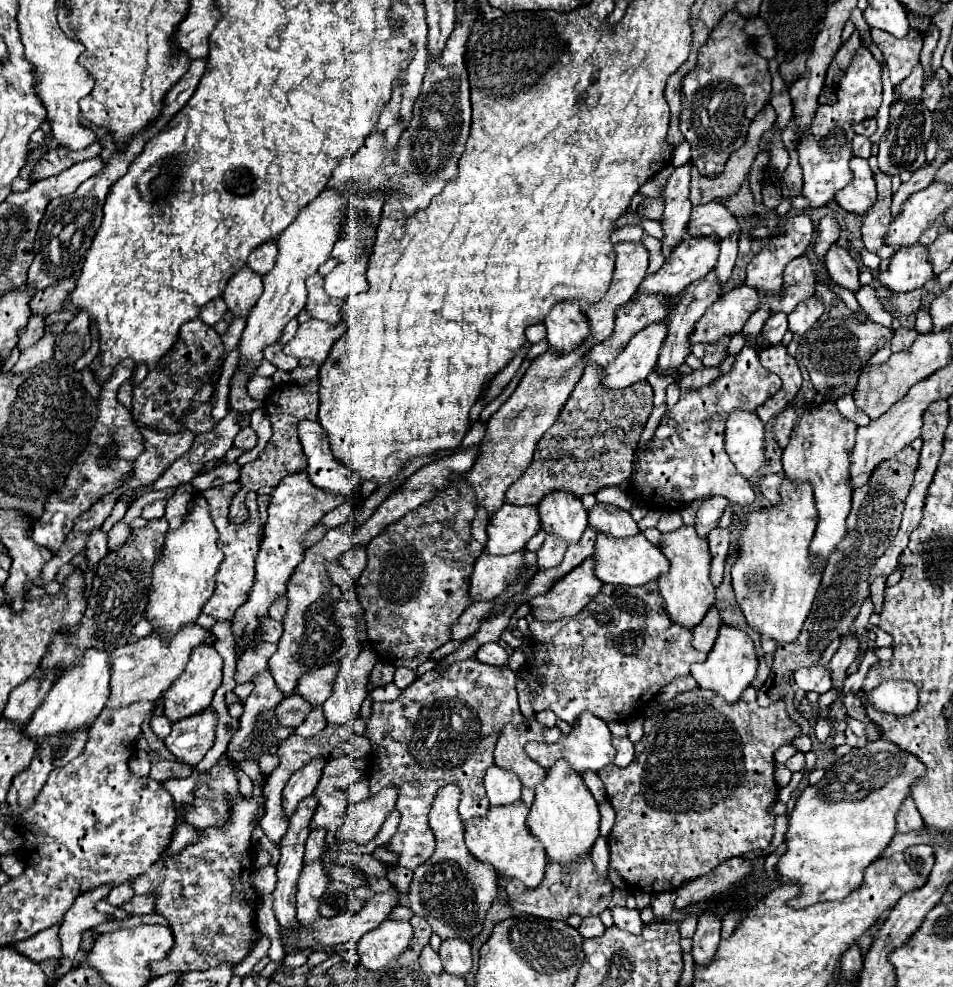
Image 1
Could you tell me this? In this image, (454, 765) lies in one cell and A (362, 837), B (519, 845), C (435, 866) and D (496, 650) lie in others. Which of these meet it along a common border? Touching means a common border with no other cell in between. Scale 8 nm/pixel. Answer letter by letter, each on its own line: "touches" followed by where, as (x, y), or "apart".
A: touches (388, 787)
B: touches (478, 817)
C: touches (428, 819)
D: touches (488, 663)

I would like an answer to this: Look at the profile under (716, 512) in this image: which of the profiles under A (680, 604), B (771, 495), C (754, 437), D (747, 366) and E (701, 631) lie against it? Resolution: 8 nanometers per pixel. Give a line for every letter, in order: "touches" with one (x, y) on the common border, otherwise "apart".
A: touches (697, 533)
B: apart
C: apart
D: touches (722, 496)
E: apart

